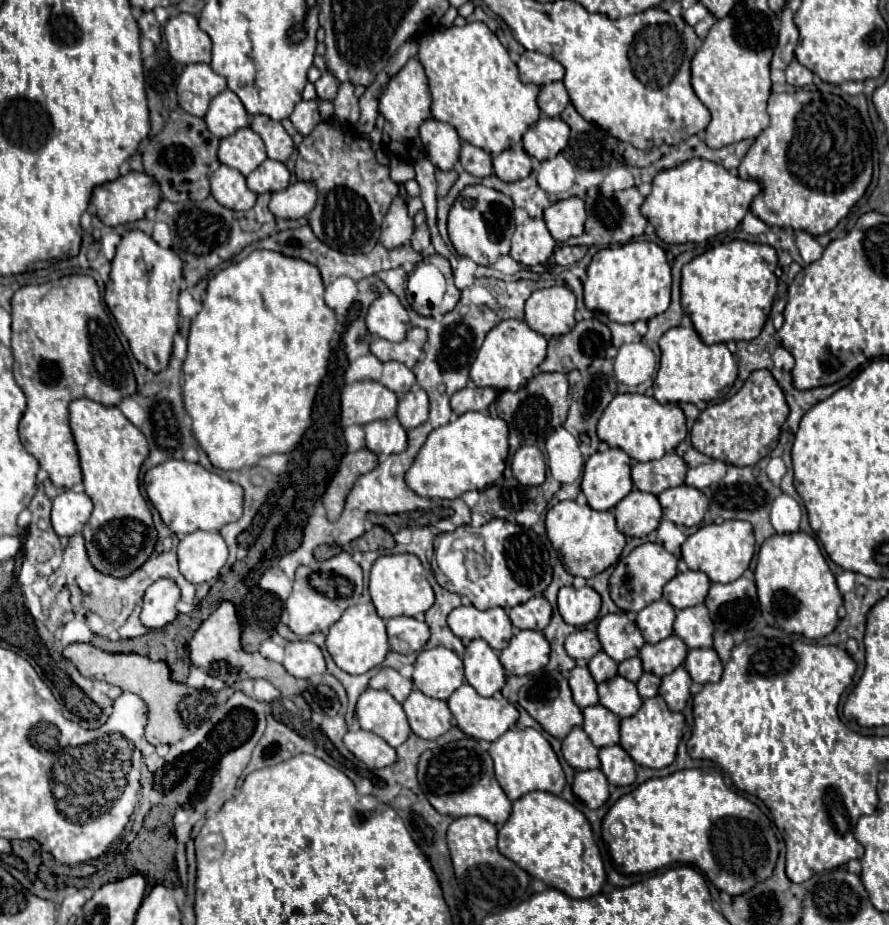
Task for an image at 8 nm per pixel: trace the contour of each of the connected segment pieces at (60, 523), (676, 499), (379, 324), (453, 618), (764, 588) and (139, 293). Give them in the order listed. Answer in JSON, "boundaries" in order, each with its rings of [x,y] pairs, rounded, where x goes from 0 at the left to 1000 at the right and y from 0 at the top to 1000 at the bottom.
{"boundaries":[[[[81,529],[67,533],[58,542],[58,570],[67,581],[81,581],[92,576],[94,565],[103,555],[103,542],[97,533],[85,533]]],[[[763,524],[756,529],[749,529],[740,535],[740,542],[747,552],[747,561],[754,561],[763,568],[785,568],[792,561],[792,555],[796,550],[794,535],[776,524]]],[[[432,317],[418,325],[412,341],[412,354],[423,364],[452,369],[461,354],[459,338],[443,317]]],[[[533,654],[513,656],[504,665],[504,678],[522,697],[531,691],[544,691],[556,704],[565,704],[578,686],[578,678],[565,656],[547,661],[538,661]]],[[[902,574],[864,581],[853,598],[850,635],[857,667],[866,678],[898,684],[907,691],[925,691],[943,676],[943,656],[947,641],[940,635],[938,622],[922,598],[920,587]]],[[[146,250],[137,256],[135,265],[130,267],[130,276],[126,280],[124,304],[119,306],[117,325],[126,336],[128,345],[133,347],[135,358],[146,371],[146,379],[155,392],[164,395],[171,403],[180,403],[189,397],[191,382],[193,382],[193,366],[200,360],[200,317],[205,304],[205,282],[193,269],[182,269],[169,254],[162,250]]]]}

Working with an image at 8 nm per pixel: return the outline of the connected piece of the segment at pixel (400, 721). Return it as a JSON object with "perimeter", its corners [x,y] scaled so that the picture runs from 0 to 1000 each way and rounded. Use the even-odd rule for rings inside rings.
{"perimeter":[[[412,745],[403,756],[400,777],[407,788],[423,792],[439,808],[452,805],[461,795],[457,771],[436,747]]]}

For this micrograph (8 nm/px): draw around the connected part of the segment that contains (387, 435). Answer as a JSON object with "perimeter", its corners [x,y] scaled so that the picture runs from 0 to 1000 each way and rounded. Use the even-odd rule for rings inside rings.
{"perimeter":[[[445,451],[432,455],[418,455],[409,459],[412,468],[412,485],[418,490],[452,490],[459,481],[457,464],[445,455]]]}

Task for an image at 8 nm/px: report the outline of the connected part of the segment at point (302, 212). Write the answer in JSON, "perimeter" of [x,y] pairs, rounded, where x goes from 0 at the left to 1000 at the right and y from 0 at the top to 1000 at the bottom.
{"perimeter":[[[335,196],[324,200],[324,204],[306,209],[304,228],[317,237],[337,237],[344,235],[355,222],[355,202],[349,196]]]}

